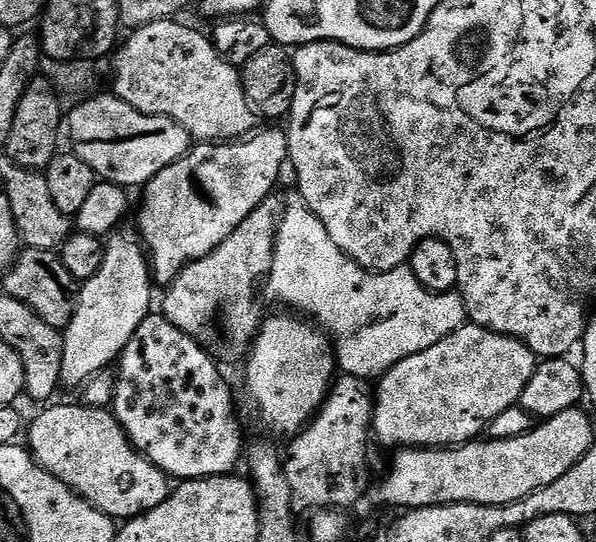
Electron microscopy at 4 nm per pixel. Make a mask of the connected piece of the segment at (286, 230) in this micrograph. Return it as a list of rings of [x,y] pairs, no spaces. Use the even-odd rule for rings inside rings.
[[[297,206],[288,208],[282,220],[277,220],[272,269],[264,291],[291,307],[286,308],[291,312],[318,319],[314,321],[328,336],[337,366],[345,374],[377,380],[400,361],[432,349],[453,331],[467,326],[461,294],[433,295],[406,265],[381,273],[366,270],[338,248],[328,237],[328,229],[307,207]]]

